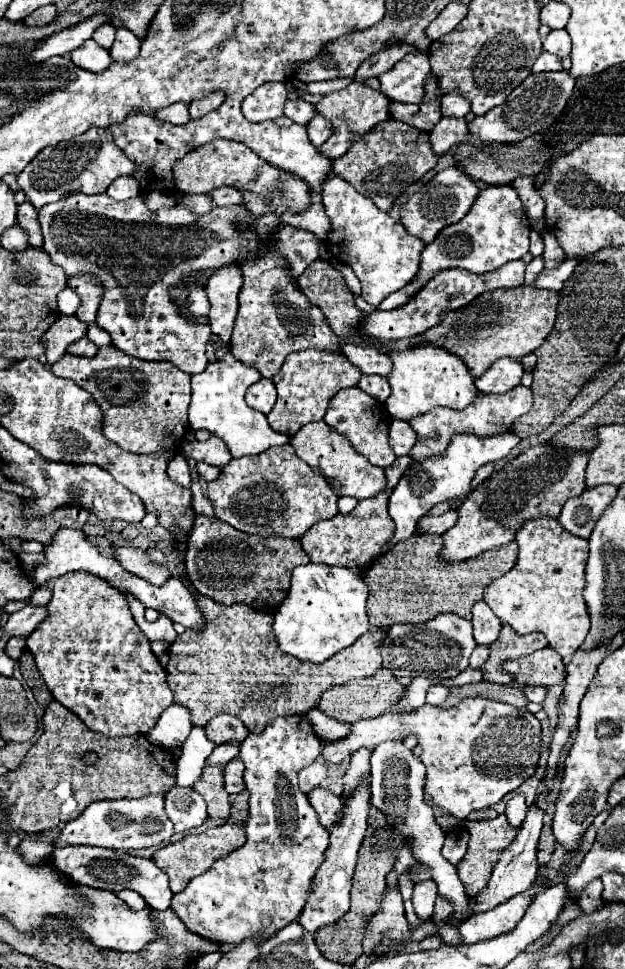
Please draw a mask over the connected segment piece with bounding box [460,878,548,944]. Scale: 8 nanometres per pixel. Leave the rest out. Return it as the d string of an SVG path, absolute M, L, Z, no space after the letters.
M536 878L532 888L528 888L528 892L522 892L520 896L514 896L512 900L506 900L504 904L498 904L496 908L484 914L472 914L468 920L460 924L462 944L474 944L474 942L510 932L520 922L520 918L528 910L528 904L534 900L534 896L544 892L546 888L548 884Z

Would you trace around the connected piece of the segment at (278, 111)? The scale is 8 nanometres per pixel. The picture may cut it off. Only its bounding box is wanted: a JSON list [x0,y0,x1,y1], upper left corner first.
[242,82,288,122]

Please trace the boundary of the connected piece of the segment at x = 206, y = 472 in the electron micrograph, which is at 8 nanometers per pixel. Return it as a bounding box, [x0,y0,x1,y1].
[196,462,220,482]

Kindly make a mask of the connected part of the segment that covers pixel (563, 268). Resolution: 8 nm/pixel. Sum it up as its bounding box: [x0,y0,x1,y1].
[536,256,580,292]

